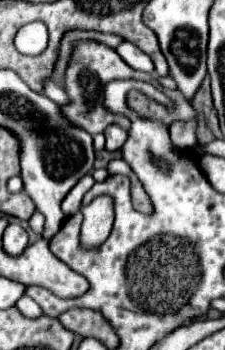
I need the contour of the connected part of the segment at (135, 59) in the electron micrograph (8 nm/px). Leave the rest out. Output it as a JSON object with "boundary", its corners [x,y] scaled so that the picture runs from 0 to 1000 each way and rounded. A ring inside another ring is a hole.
{"boundary":[[[551,114],[551,120],[516,137],[516,149],[533,154],[533,166],[542,166],[578,194],[631,200],[631,206],[684,206],[684,183],[676,183],[667,160],[658,160],[649,149],[631,149],[604,126]]]}

